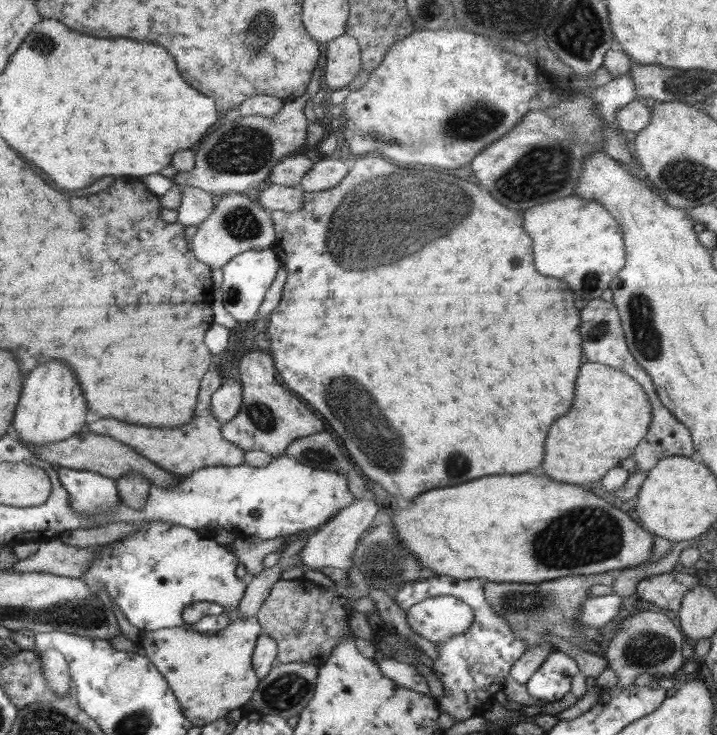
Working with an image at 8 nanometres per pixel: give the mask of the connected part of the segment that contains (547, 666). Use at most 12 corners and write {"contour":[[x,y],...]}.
{"contour":[[560,650],[550,652],[526,683],[544,703],[571,692],[579,666]]}

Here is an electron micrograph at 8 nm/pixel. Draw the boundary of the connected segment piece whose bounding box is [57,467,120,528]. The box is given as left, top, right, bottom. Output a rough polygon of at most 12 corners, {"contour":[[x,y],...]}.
{"contour":[[65,467],[57,476],[84,528],[120,497],[112,478]]}

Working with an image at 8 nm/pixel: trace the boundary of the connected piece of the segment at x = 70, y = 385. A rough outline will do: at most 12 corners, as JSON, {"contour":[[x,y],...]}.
{"contour":[[46,362],[24,380],[11,433],[36,445],[82,430],[74,372]]}

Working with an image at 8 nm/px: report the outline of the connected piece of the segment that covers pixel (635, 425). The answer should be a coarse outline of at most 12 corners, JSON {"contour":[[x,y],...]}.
{"contour":[[580,366],[544,472],[595,485],[633,454],[652,403],[629,374]]}

